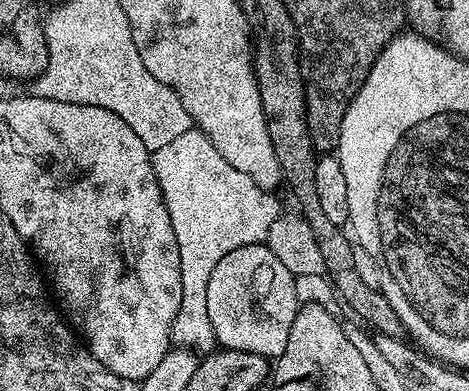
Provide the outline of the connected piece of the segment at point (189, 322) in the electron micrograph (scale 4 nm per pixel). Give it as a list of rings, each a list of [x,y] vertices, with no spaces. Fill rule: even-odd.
[[[191,130],[187,134],[167,142],[157,152],[152,153],[153,169],[159,182],[159,190],[163,202],[167,206],[167,214],[171,218],[171,230],[175,232],[175,242],[179,248],[181,263],[181,301],[173,323],[172,343],[179,348],[190,350],[209,350],[214,347],[213,327],[207,318],[207,278],[211,278],[211,270],[215,270],[215,262],[223,258],[231,250],[239,246],[260,244],[267,238],[267,230],[271,230],[271,222],[279,214],[277,200],[272,191],[260,188],[247,174],[239,174],[213,143],[199,130]]]

